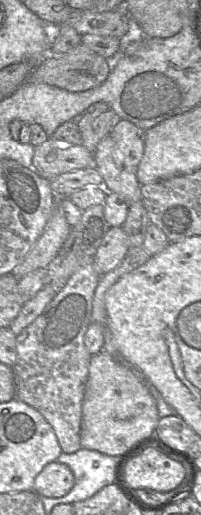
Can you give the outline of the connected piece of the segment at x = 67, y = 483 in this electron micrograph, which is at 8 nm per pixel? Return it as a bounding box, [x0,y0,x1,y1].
[33,460,74,498]

